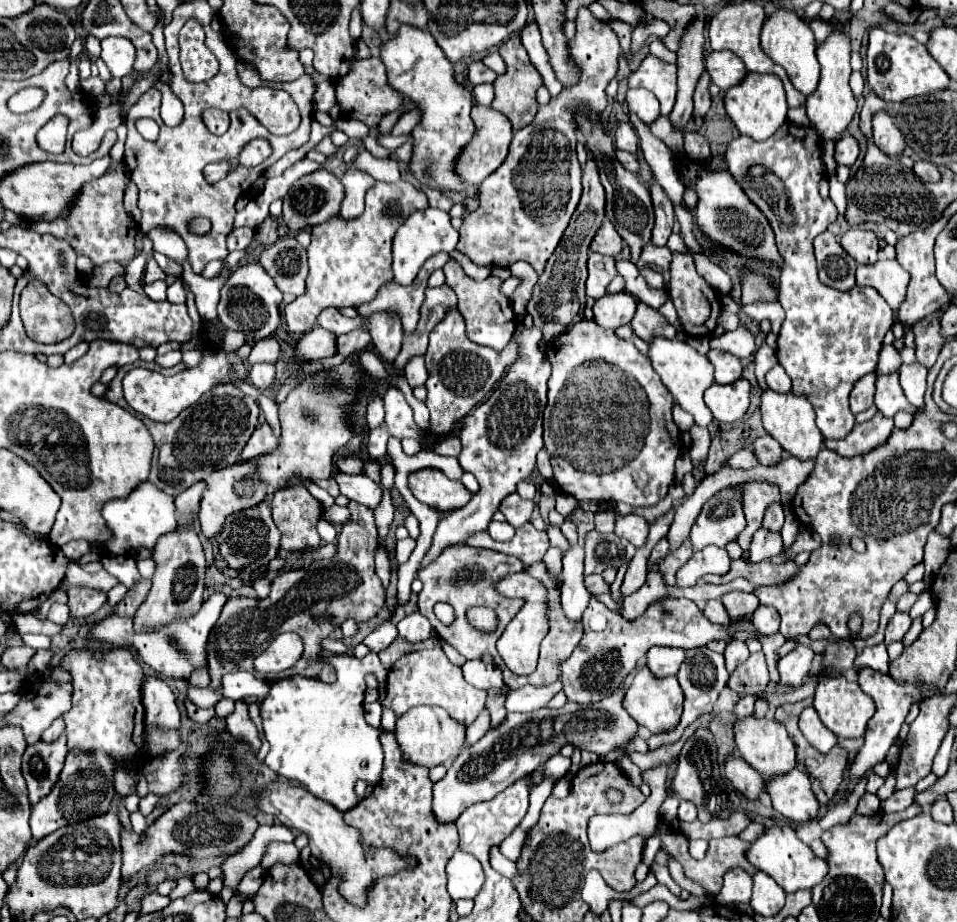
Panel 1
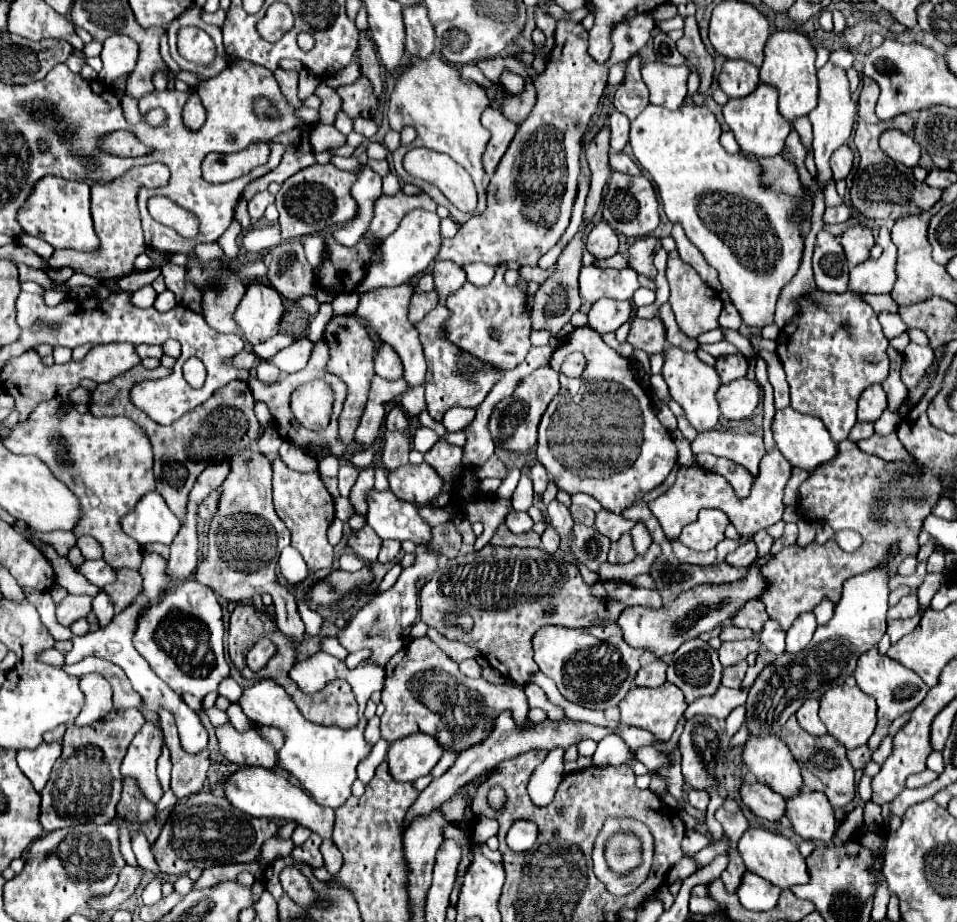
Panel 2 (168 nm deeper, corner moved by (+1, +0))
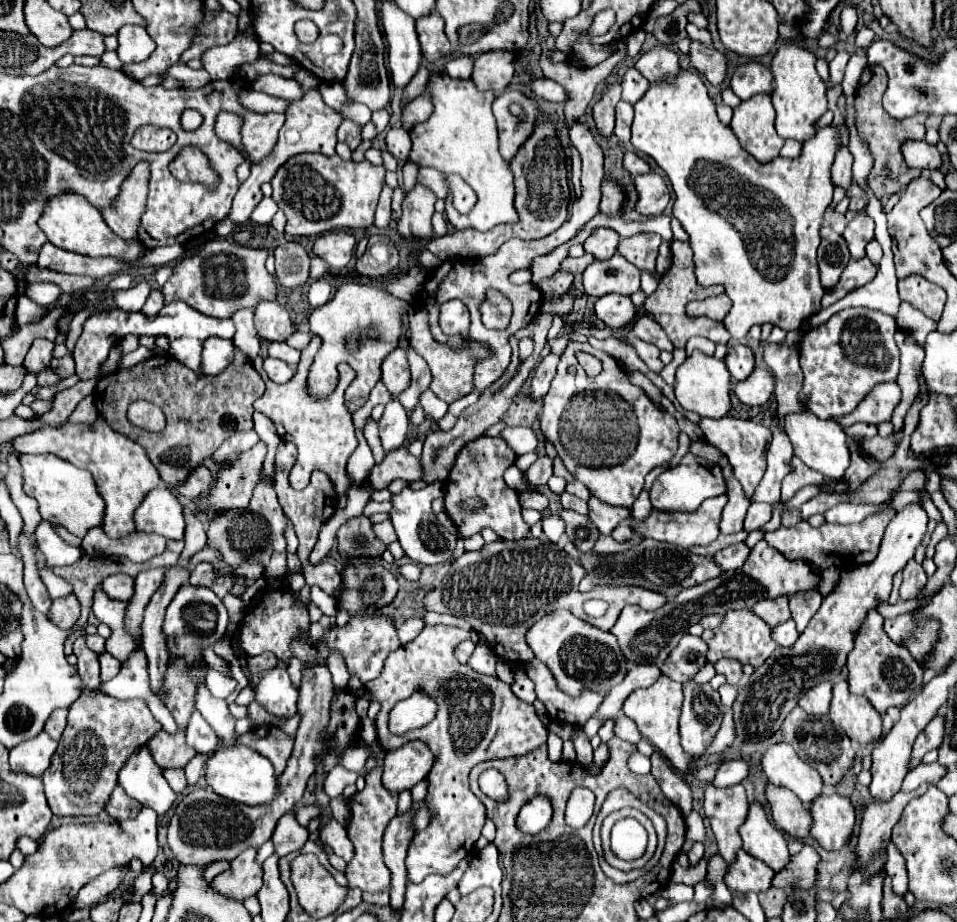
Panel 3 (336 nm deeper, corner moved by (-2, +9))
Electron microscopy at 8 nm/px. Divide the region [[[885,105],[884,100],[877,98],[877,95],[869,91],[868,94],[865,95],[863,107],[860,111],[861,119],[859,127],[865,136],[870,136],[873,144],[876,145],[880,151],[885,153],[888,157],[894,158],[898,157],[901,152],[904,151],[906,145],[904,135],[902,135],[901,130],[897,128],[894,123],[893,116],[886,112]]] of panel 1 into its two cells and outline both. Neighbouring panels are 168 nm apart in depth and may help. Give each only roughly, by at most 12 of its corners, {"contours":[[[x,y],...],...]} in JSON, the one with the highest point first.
{"contours":[[[869,91],[860,111],[860,130],[872,134],[873,115],[886,111],[884,100]],[[876,111],[870,138],[888,157],[906,147],[904,135],[886,111]]]}

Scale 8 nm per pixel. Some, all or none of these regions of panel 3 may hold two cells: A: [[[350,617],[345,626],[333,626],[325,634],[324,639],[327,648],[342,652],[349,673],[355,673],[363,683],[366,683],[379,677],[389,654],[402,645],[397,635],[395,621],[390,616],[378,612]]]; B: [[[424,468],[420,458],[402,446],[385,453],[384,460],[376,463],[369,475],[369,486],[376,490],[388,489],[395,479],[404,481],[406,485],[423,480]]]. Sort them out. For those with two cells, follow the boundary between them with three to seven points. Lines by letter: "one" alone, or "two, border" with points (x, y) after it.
A: one
B: one

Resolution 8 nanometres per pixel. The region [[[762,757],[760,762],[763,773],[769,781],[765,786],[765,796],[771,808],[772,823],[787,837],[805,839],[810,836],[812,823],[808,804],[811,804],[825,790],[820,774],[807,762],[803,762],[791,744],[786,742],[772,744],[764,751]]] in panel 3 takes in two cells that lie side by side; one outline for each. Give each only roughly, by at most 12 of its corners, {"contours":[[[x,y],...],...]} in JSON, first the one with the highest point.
{"contours":[[[772,744],[760,762],[768,783],[805,806],[824,792],[820,774],[791,744]],[[767,783],[771,821],[787,837],[805,839],[808,806],[783,786]]]}

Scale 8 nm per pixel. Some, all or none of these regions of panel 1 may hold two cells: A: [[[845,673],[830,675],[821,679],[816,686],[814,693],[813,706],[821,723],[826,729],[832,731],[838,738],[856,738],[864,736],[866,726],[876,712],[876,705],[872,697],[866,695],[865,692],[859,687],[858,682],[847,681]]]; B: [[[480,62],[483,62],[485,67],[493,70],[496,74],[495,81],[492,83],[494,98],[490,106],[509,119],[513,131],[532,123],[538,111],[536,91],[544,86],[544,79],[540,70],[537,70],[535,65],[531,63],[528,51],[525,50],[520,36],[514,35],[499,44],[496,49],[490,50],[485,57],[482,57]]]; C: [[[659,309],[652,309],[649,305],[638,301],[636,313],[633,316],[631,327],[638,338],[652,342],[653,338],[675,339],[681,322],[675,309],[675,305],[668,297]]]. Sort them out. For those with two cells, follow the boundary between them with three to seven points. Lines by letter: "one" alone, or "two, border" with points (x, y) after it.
A: one
B: two, border (496, 49), (505, 66), (504, 71), (496, 75)
C: two, border (657, 309), (666, 320), (677, 330)

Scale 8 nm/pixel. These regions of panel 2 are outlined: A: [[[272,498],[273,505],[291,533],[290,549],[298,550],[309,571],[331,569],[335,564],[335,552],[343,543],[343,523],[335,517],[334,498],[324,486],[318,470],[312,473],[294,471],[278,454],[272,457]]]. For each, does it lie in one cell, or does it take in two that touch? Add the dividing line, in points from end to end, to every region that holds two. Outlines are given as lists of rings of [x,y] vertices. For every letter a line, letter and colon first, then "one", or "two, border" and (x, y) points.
A: two, border (334, 516), (325, 531), (325, 536), (328, 542), (335, 548)

